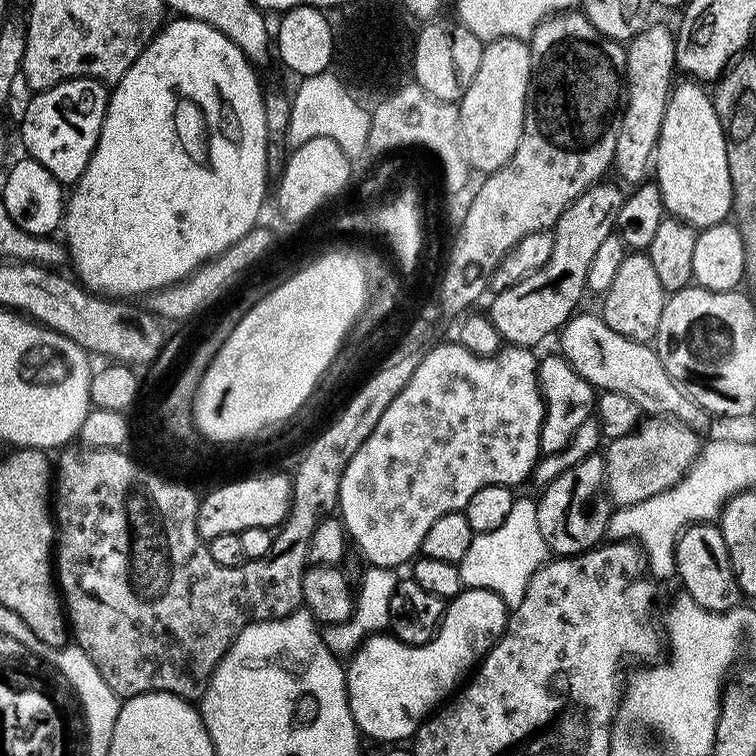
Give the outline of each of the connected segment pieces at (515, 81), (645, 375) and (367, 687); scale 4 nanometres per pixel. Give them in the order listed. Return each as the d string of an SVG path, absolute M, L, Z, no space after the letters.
M498 38L485 43L478 74L474 74L474 82L458 102L464 149L477 173L497 172L518 150L531 77L532 50L528 40Z
M581 311L573 316L560 329L558 333L558 341L560 340L559 355L567 358L570 366L574 366L574 370L578 370L578 374L582 374L582 378L586 378L586 382L590 382L592 387L600 392L626 394L626 398L632 399L640 407L641 413L647 414L649 417L667 418L677 420L680 424L691 425L693 423L692 408L694 409L692 395L685 392L674 378L670 378L670 374L666 374L666 366L662 366L655 347L643 340L622 338L622 334L618 334L618 330L610 330L610 326L606 326L603 315L591 316L590 313L583 312Z
M464 588L454 599L447 601L444 621L430 642L403 644L391 634L368 637L346 664L348 705L357 729L367 739L369 736L372 740L404 742L407 736L408 739L415 737L416 731L428 719L433 709L441 702L447 701L457 691L461 681L479 665L489 648L500 639L508 624L509 615L510 609L502 602L502 598L498 598L498 594L481 588Z

